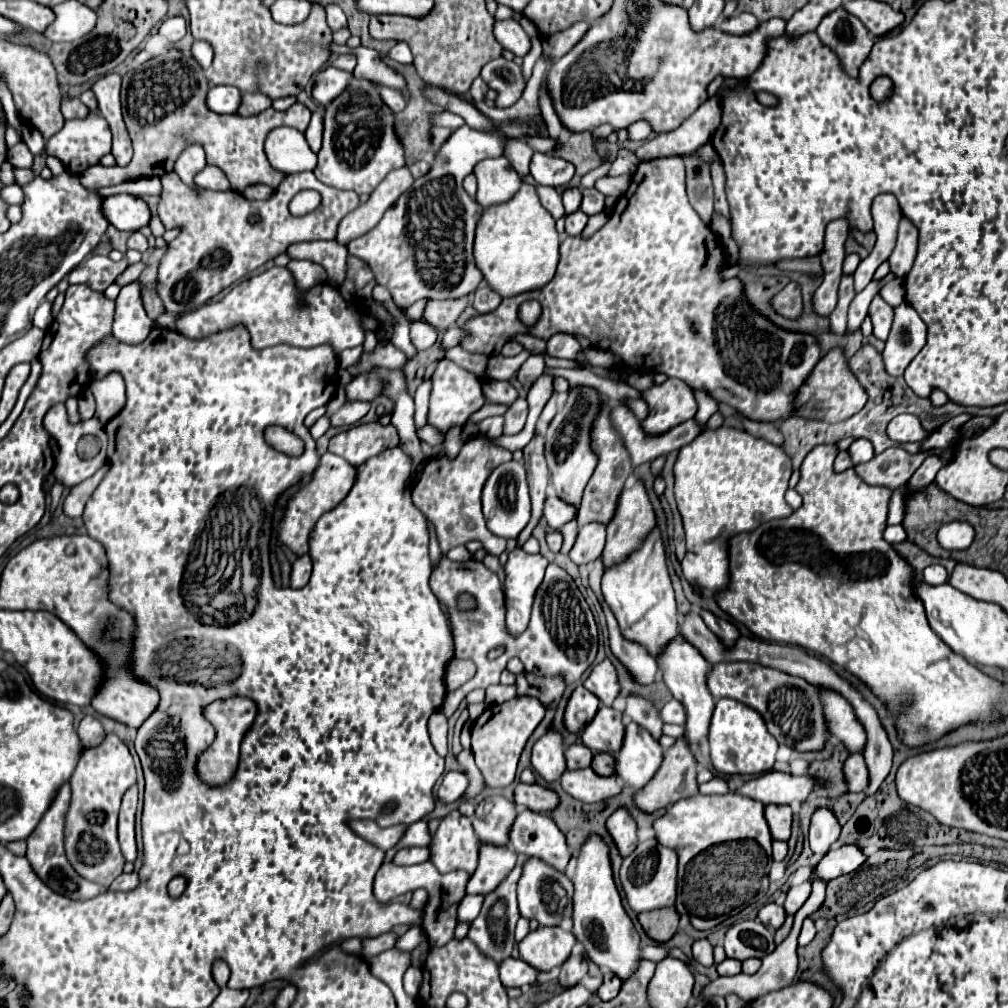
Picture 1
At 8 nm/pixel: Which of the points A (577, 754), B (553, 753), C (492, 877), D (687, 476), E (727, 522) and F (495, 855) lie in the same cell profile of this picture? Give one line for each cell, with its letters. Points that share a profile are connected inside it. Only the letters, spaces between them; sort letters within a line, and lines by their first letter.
A
B
C F
D E

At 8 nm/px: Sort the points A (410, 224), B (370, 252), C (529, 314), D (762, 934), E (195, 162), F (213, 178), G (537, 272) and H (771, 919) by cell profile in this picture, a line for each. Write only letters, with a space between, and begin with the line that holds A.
A B
C
D
E
F
G
H

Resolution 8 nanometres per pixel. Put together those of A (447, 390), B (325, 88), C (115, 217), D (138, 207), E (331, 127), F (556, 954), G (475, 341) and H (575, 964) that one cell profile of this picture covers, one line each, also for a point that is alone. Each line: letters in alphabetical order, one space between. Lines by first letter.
A
B
C D
E
F
G
H

